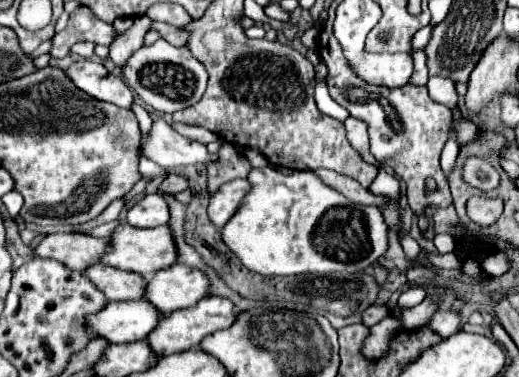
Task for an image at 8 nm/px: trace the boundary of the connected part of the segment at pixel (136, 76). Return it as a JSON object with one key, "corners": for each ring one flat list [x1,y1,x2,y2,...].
{"corners":[[158,39,150,47,138,49,124,67,124,77,134,89,134,93,152,109,160,113,174,113,186,107,192,107,206,89,208,73,204,65,194,59,194,55,186,47,174,47,164,39]]}

